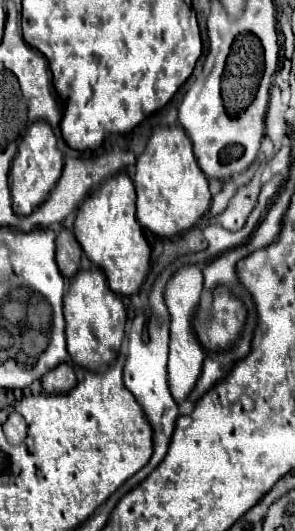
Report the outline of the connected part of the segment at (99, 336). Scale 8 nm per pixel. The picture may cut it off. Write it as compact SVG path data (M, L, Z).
M99 269L79 271L69 285L69 291L63 301L65 311L65 335L67 351L75 365L85 367L87 371L101 371L117 359L121 343L125 339L125 307L119 295L115 295L105 281L105 275Z

